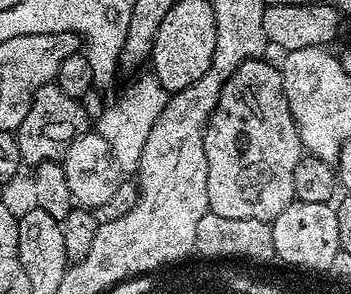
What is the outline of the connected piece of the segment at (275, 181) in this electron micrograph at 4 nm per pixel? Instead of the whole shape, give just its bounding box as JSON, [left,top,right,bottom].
[204,59,302,223]

